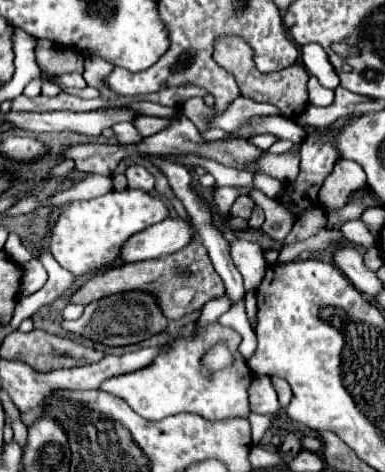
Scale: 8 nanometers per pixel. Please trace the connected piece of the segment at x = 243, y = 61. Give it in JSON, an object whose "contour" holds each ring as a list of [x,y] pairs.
{"contour":[[[228,36],[228,38],[218,38],[216,42],[216,48],[214,48],[214,60],[226,68],[228,72],[234,74],[236,78],[236,84],[240,88],[240,92],[246,96],[246,98],[252,98],[254,102],[268,102],[268,104],[274,104],[278,106],[286,116],[298,116],[306,110],[308,106],[308,70],[302,66],[302,64],[294,64],[294,66],[288,66],[280,72],[270,72],[270,74],[262,74],[258,72],[258,68],[254,66],[252,62],[252,52],[250,52],[250,46],[242,40],[242,38],[236,38],[236,36]]]}

